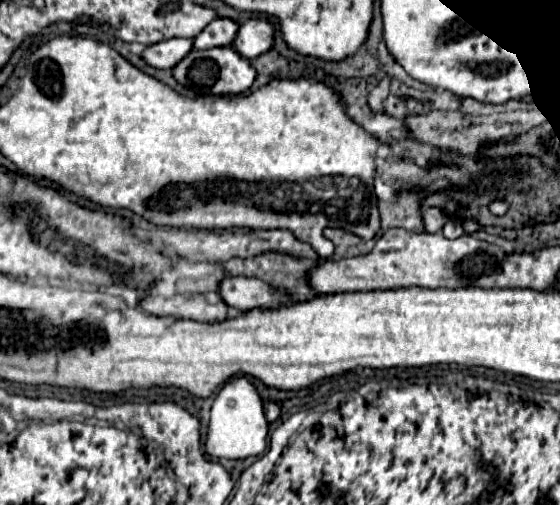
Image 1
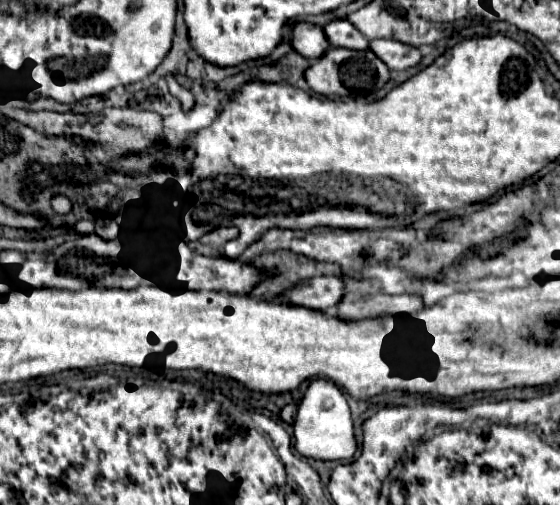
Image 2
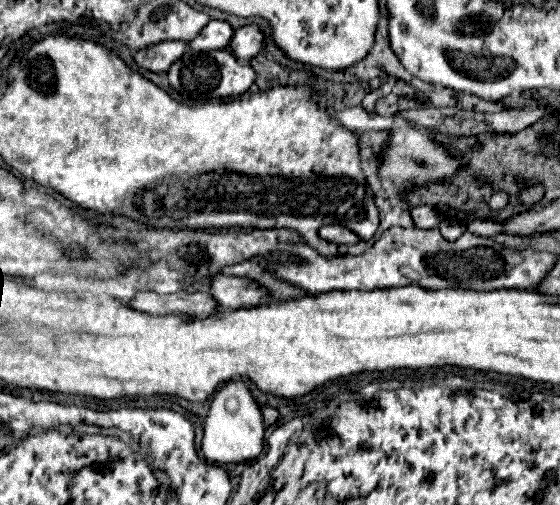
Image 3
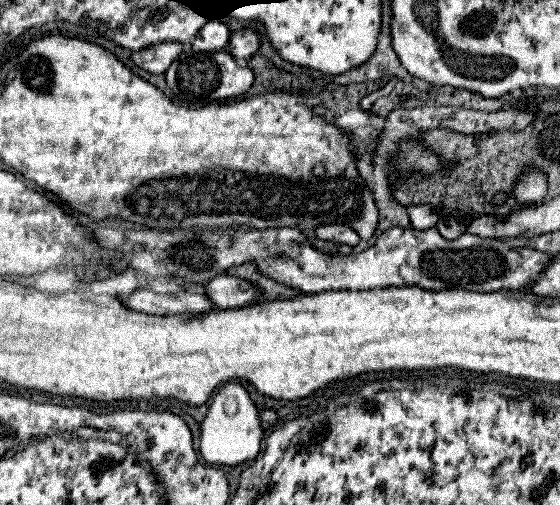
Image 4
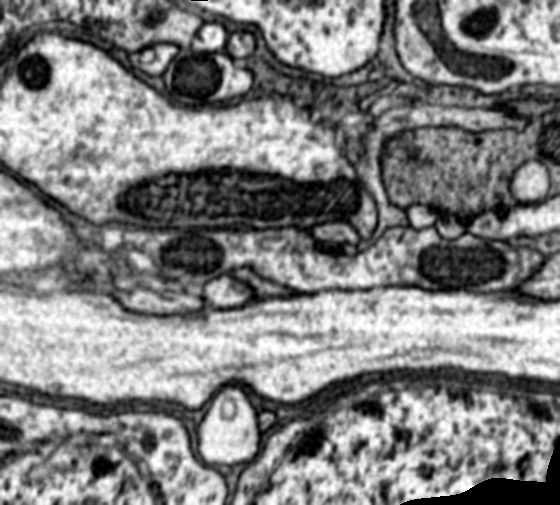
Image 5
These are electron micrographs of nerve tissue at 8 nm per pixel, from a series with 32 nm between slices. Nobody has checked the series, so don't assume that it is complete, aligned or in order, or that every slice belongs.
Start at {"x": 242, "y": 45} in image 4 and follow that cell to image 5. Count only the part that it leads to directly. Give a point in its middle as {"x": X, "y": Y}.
{"x": 241, "y": 45}

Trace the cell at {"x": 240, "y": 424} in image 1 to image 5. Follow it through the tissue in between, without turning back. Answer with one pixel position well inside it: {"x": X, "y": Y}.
{"x": 230, "y": 435}

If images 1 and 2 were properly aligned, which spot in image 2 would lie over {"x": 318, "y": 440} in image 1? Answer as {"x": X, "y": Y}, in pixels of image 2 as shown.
{"x": 241, "y": 440}

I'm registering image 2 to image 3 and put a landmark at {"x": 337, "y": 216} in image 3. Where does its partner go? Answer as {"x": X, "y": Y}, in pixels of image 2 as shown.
{"x": 222, "y": 216}

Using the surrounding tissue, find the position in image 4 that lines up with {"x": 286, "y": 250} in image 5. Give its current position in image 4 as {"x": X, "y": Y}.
{"x": 286, "y": 250}

